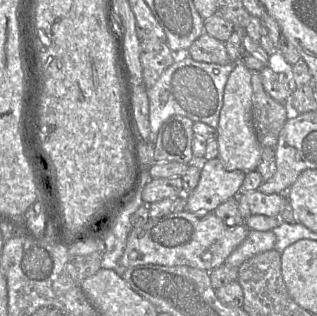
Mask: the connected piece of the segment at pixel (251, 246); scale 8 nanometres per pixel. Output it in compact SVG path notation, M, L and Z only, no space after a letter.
M249 230L244 241L226 258L223 265L238 268L250 257L274 249L276 235L271 231Z

